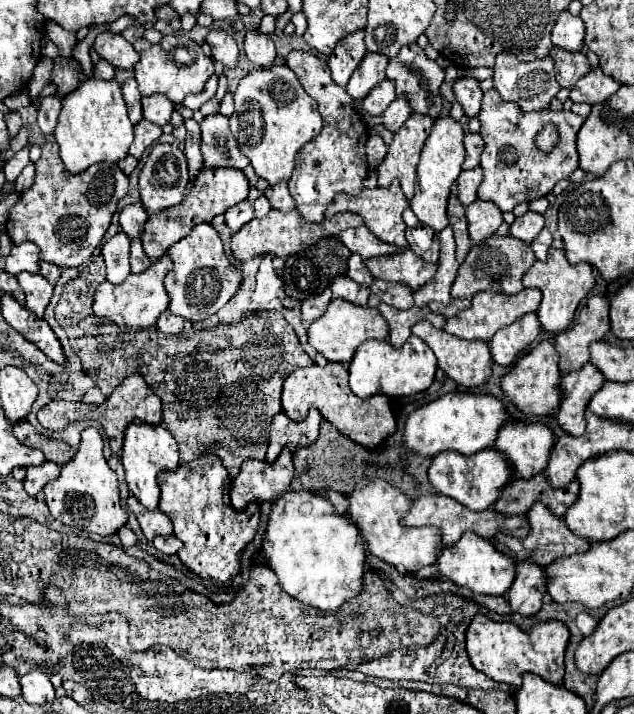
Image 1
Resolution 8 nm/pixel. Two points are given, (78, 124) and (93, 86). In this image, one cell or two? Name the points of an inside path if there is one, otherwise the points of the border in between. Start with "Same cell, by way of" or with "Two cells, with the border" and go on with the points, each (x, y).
Same cell, by way of (78, 116)

